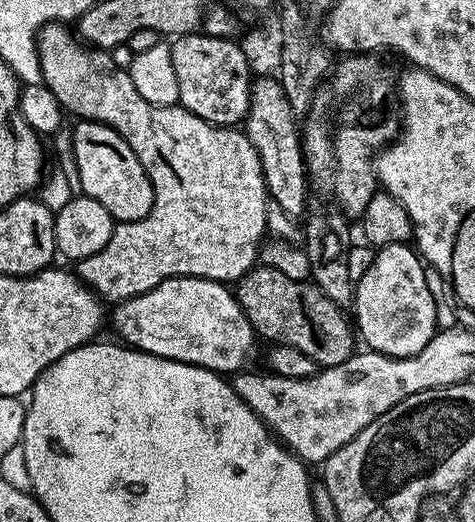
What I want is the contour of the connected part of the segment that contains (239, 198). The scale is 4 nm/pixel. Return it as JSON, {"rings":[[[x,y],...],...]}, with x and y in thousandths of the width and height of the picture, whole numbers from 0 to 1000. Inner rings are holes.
{"rings":[[[131,42],[99,44],[82,57],[78,88],[82,92],[82,115],[86,117],[86,136],[91,140],[88,159],[107,172],[112,186],[120,186],[120,193],[133,203],[135,215],[149,218],[152,213],[154,218],[166,220],[158,224],[164,224],[168,230],[217,236],[225,243],[240,247],[272,278],[272,285],[280,285],[280,293],[288,293],[288,308],[297,308],[297,316],[305,324],[305,331],[326,364],[322,402],[303,420],[272,423],[269,427],[244,425],[238,446],[221,469],[221,477],[213,477],[213,485],[196,485],[196,492],[179,492],[164,498],[162,525],[166,533],[208,567],[211,575],[240,584],[244,580],[261,580],[265,573],[278,573],[297,561],[314,561],[314,554],[339,546],[339,538],[349,534],[415,531],[417,534],[453,534],[472,546],[486,546],[509,534],[514,527],[522,527],[547,494],[549,467],[564,448],[560,400],[566,375],[560,349],[554,343],[549,301],[543,299],[535,278],[526,274],[520,253],[495,243],[455,243],[451,236],[432,232],[423,224],[408,220],[404,213],[392,213],[387,205],[375,201],[341,205],[339,201],[322,201],[314,193],[305,193],[305,186],[297,186],[297,178],[288,178],[288,163],[280,163],[280,148],[274,134],[251,128],[240,103],[227,102],[217,94],[202,94],[168,79],[162,73],[160,61],[152,54],[147,59],[141,52],[147,50],[135,48]]]}

